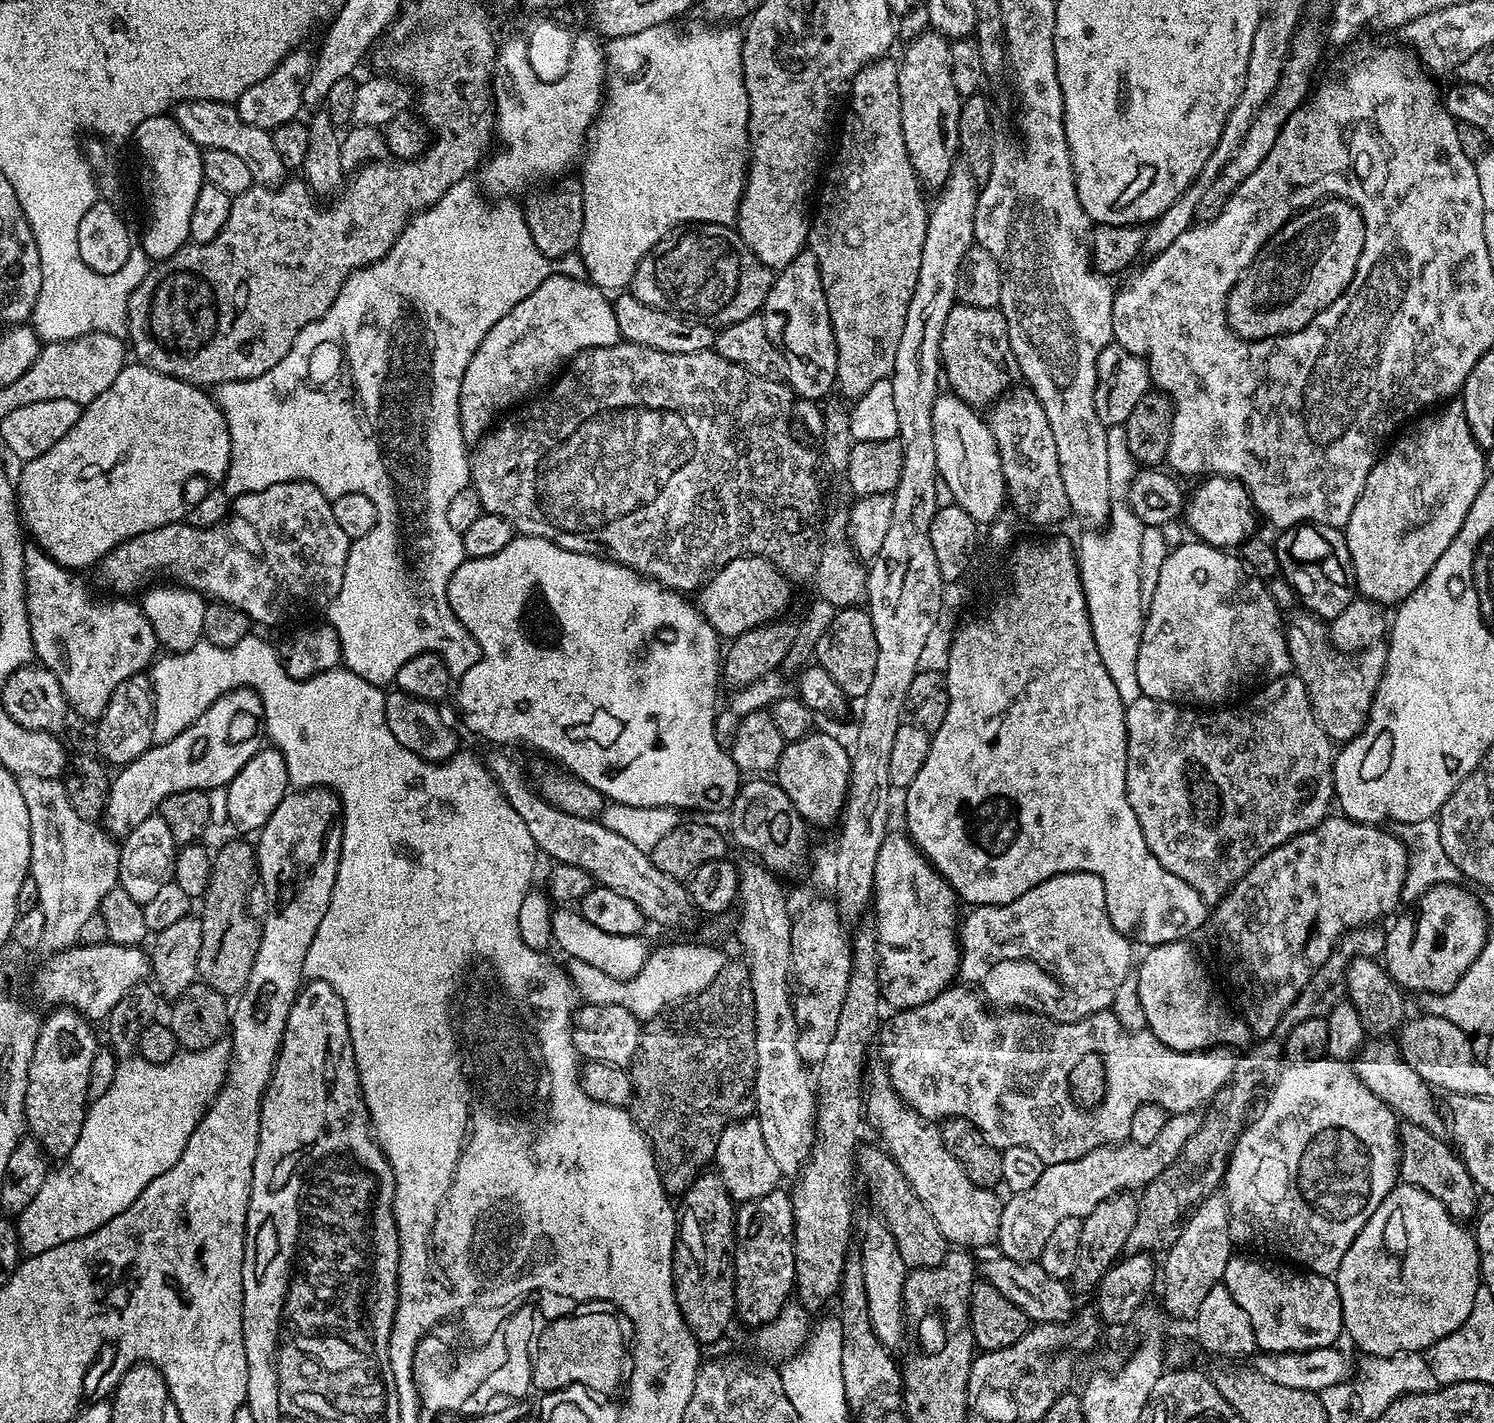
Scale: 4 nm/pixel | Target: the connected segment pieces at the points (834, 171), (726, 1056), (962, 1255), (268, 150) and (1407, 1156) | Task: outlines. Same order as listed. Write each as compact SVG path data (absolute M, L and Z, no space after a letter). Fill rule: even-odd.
M886 55L872 60L862 66L862 70L858 70L852 80L850 99L842 116L844 129L841 132L839 129L838 132L840 145L836 148L832 165L831 160L827 165L826 175L818 192L820 205L817 208L815 205L808 229L807 247L814 254L820 271L828 317L836 343L836 384L838 392L840 388L839 395L848 402L862 398L862 394L866 394L866 390L870 390L874 382L889 379L894 370L898 340L902 336L903 323L906 322L907 306L910 305L910 298L913 297L918 283L923 242L926 241L930 208L926 202L924 205L925 193L906 154L898 94L900 66L892 59L891 55Z
M725 963L724 968L714 978L706 990L702 990L696 996L690 996L687 1000L681 1000L679 1004L669 1007L660 1013L659 1016L652 1017L643 1025L640 1038L640 1050L636 1054L636 1059L630 1068L630 1075L634 1085L634 1119L639 1124L640 1129L648 1138L652 1145L652 1152L656 1155L656 1163L660 1165L660 1174L664 1178L665 1189L672 1194L683 1194L700 1177L700 1173L705 1171L706 1166L713 1163L716 1155L716 1147L722 1138L722 1130L732 1123L737 1117L744 1118L749 1115L754 1104L754 1093L756 1090L756 1036L746 1026L756 1016L754 1010L754 994L752 993L752 983L748 973L747 963L732 964ZM712 1024L740 1024L740 1028L716 1028L712 1032Z
M952 1250L949 1251L948 1257L938 1266L933 1268L914 1268L905 1275L904 1278L904 1310L909 1321L914 1324L915 1335L924 1332L924 1340L920 1344L928 1344L928 1349L924 1352L930 1354L932 1352L948 1352L948 1348L952 1348L952 1336L956 1336L956 1332L952 1332L952 1328L956 1328L956 1324L960 1324L960 1328L964 1328L964 1300L970 1302L972 1297L972 1286L978 1280L978 1264L972 1261L973 1253L968 1250Z
M187 100L175 105L174 118L201 149L213 148L238 154L238 158L246 162L257 185L275 186L285 179L286 169L275 149L272 132L267 128L250 126L250 122L242 122L238 110L231 103L222 100Z
M1404 1122L1399 1125L1398 1131L1400 1134L1399 1179L1418 1190L1426 1190L1426 1194L1438 1198L1438 1202L1446 1206L1446 1210L1455 1220L1471 1221L1478 1212L1478 1207L1476 1208L1478 1189L1470 1178L1464 1161L1447 1143L1443 1144L1445 1141L1441 1137L1422 1126Z

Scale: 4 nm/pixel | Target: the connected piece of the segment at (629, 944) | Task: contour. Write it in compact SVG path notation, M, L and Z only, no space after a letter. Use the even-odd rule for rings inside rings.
M560 906L552 914L552 939L555 947L565 952L565 957L590 962L602 974L610 974L610 978L629 980L642 970L650 951L650 944L644 941L643 935L619 936L606 934L606 930L598 930L598 926L586 922L586 918L572 906ZM560 908L560 909L559 909Z

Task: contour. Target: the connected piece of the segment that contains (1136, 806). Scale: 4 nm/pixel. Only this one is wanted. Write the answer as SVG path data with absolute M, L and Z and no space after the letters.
M1295 674L1280 676L1277 680L1269 680L1259 690L1253 691L1245 704L1240 704L1237 708L1233 706L1224 706L1219 710L1197 710L1192 706L1181 706L1173 704L1170 700L1155 700L1149 696L1140 695L1134 702L1130 702L1124 709L1124 717L1126 718L1126 734L1128 735L1128 745L1126 746L1126 794L1130 798L1130 806L1134 810L1134 818L1138 818L1138 826L1142 826L1142 838L1146 838L1146 846L1150 846L1150 850L1154 854L1154 858L1158 858L1158 862L1162 862L1162 866L1166 866L1166 870L1170 870L1170 874L1174 874L1178 878L1182 878L1182 882L1186 882L1190 886L1194 886L1194 890L1198 890L1198 894L1205 902L1215 902L1223 898L1228 891L1237 884L1249 870L1252 869L1263 856L1270 854L1270 850L1274 850L1278 846L1282 846L1290 838L1294 838L1298 834L1302 834L1306 830L1310 830L1314 826L1318 826L1324 821L1325 816L1329 815L1330 809L1334 804L1334 785L1332 782L1332 766L1334 763L1334 741L1325 734L1322 726L1317 722L1316 715L1312 709L1312 703L1308 697L1308 686L1302 682L1302 678Z

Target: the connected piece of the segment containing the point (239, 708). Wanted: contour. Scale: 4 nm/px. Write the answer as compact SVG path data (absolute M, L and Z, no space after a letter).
M249 687L218 696L189 728L165 744L148 748L111 777L103 827L113 837L123 838L146 822L146 818L157 815L161 802L170 798L170 794L182 790L220 790L229 785L248 762L249 750L240 747L254 732L261 731L263 715L258 693Z

